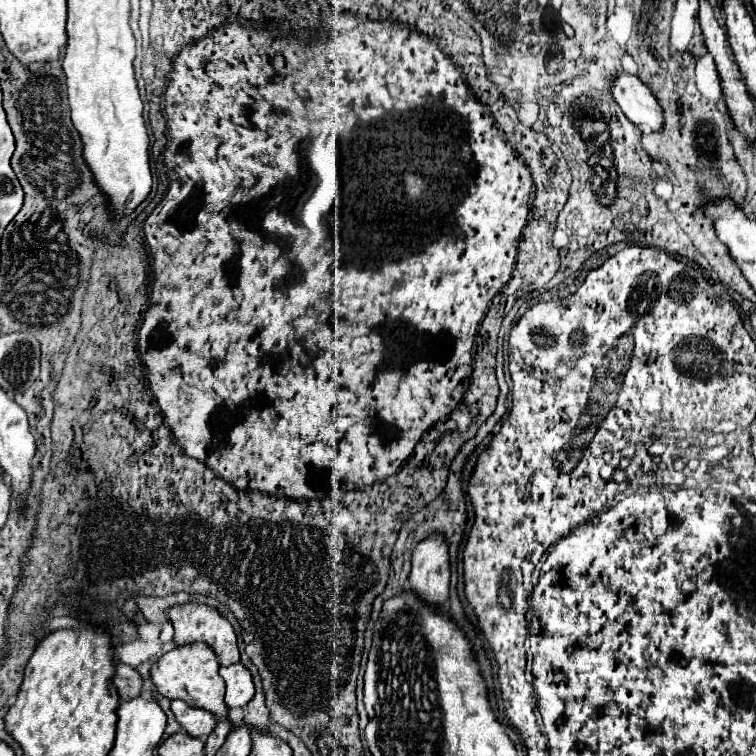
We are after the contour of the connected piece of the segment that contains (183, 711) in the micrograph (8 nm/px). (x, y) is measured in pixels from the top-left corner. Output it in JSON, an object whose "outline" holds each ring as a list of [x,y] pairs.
{"outline":[[[173,701],[171,703],[171,711],[175,715],[175,719],[179,721],[179,725],[195,739],[207,741],[209,733],[215,729],[215,717],[205,711],[205,709],[195,709],[189,707],[185,701]]]}

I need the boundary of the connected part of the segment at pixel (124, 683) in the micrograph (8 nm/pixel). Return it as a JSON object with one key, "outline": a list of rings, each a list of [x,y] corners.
{"outline":[[[117,661],[115,663],[115,675],[113,675],[113,685],[117,687],[121,699],[131,699],[137,697],[141,693],[141,675],[137,673],[137,669]]]}

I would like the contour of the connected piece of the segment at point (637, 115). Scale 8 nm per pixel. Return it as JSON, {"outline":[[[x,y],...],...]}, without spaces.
{"outline":[[[619,73],[609,85],[613,101],[621,107],[631,123],[643,127],[641,131],[659,131],[663,125],[661,105],[657,103],[651,89],[631,73]]]}

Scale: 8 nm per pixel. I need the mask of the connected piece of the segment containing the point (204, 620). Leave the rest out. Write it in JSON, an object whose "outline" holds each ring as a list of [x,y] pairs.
{"outline":[[[187,603],[187,605],[171,607],[167,615],[169,615],[169,621],[175,627],[175,643],[177,645],[189,645],[189,643],[201,641],[201,643],[207,643],[215,651],[215,655],[217,655],[217,659],[219,659],[219,663],[223,667],[233,665],[233,663],[239,661],[239,649],[237,649],[235,631],[233,631],[231,623],[225,617],[221,617],[219,611],[215,611],[215,609],[207,607],[207,605]]]}

